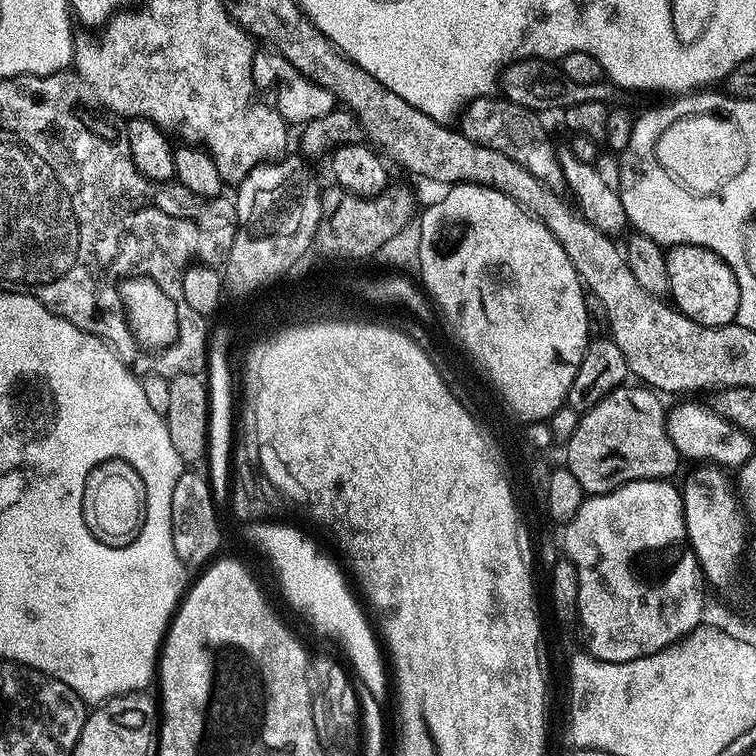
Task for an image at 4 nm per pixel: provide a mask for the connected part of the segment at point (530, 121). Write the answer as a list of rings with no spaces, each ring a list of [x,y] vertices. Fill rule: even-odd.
[[[495,95],[479,96],[468,103],[468,107],[458,117],[458,130],[475,144],[486,146],[490,150],[498,150],[506,154],[506,158],[514,158],[518,166],[530,170],[538,182],[548,188],[557,190],[565,187],[564,174],[560,165],[560,152],[552,145],[544,124],[537,113],[530,108],[523,108],[514,102]],[[497,99],[497,100],[496,100]]]

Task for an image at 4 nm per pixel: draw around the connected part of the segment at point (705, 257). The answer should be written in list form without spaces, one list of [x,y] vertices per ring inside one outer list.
[[[674,244],[667,249],[666,255],[670,274],[668,291],[677,312],[707,328],[721,328],[735,321],[740,287],[732,267],[717,252],[701,244]]]

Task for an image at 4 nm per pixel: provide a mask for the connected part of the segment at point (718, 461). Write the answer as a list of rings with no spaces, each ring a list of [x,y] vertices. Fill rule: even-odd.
[[[684,402],[667,411],[667,433],[683,459],[696,460],[700,464],[713,464],[732,470],[739,468],[754,454],[753,439],[713,409],[694,402]]]

